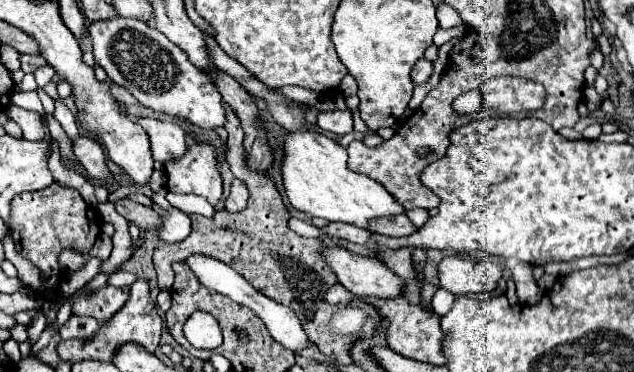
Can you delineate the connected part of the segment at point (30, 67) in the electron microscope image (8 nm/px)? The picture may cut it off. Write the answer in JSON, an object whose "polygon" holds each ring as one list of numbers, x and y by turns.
{"polygon":[[20,55,20,65,24,73,34,73,40,65,46,65,46,61,42,61,38,55]]}

